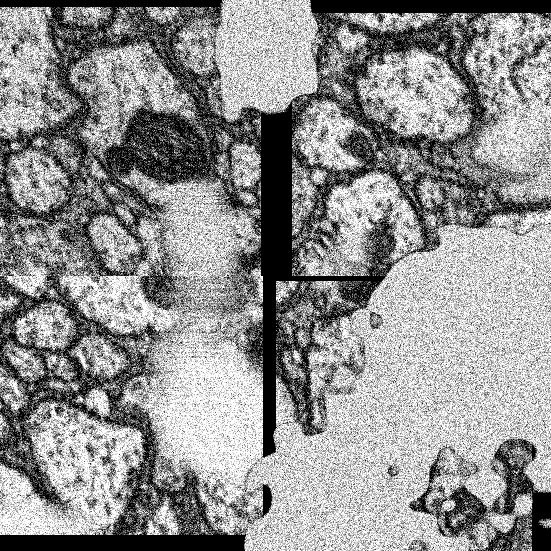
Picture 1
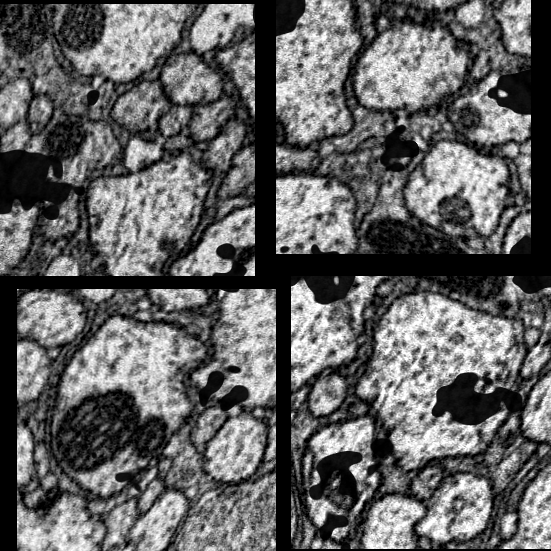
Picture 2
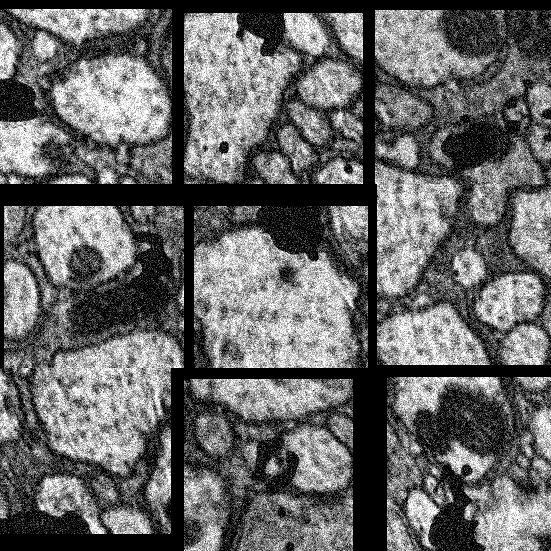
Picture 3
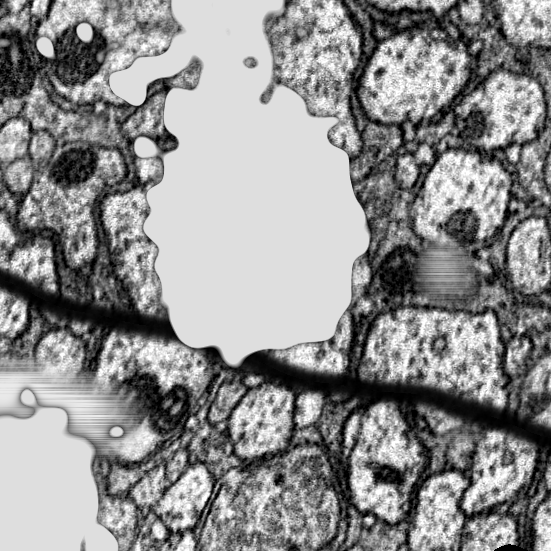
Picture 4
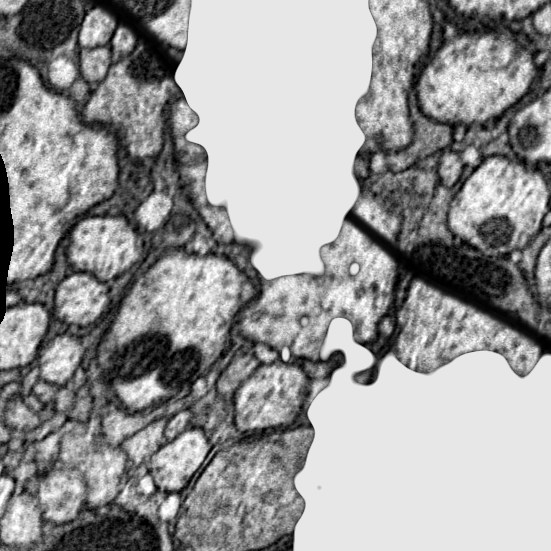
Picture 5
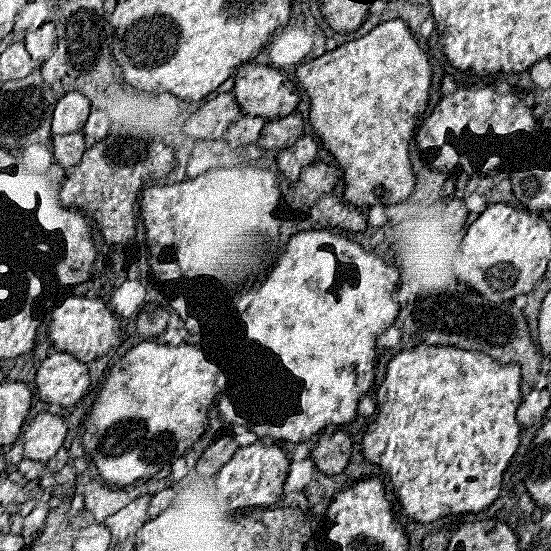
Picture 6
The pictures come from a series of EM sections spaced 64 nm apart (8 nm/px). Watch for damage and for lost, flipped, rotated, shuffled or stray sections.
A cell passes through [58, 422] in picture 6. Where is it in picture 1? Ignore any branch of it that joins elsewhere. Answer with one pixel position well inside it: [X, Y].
[248, 171]

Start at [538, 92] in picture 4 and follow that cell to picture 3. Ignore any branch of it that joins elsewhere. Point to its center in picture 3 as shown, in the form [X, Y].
[17, 142]

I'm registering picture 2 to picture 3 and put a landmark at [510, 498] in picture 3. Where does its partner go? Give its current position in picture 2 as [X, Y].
[63, 517]

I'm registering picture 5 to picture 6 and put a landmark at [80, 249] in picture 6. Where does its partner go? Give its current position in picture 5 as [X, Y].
[102, 168]

